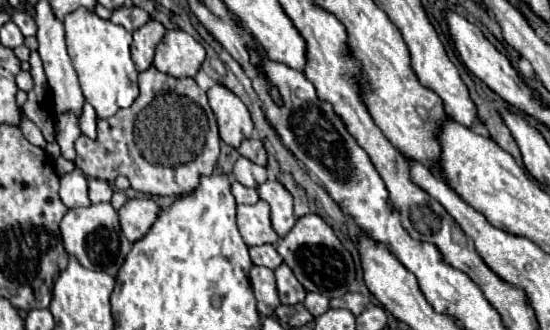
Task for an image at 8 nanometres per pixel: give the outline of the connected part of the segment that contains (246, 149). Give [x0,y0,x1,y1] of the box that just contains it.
[238,137,268,167]

